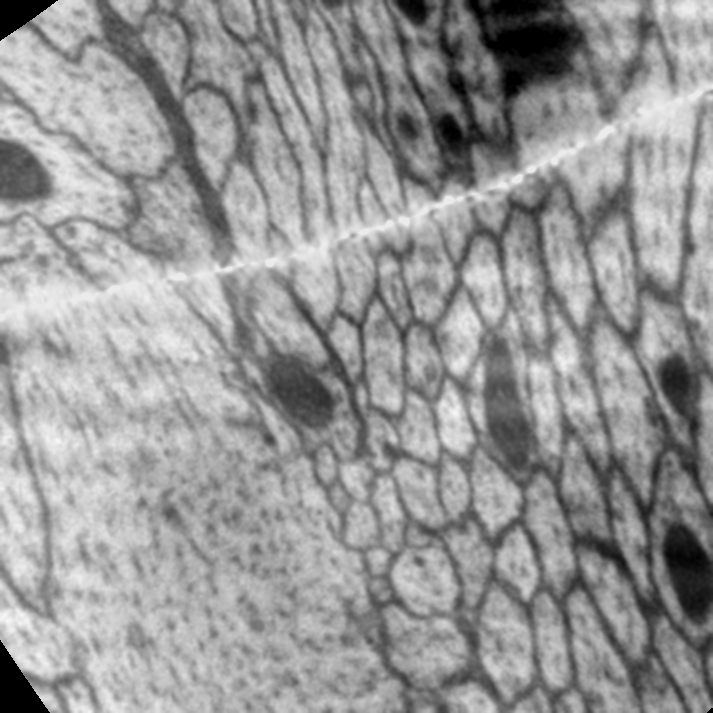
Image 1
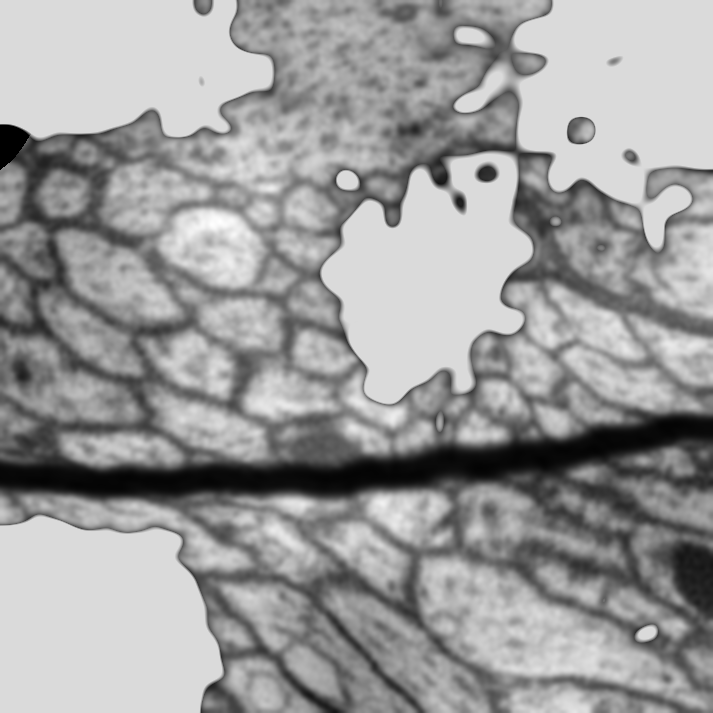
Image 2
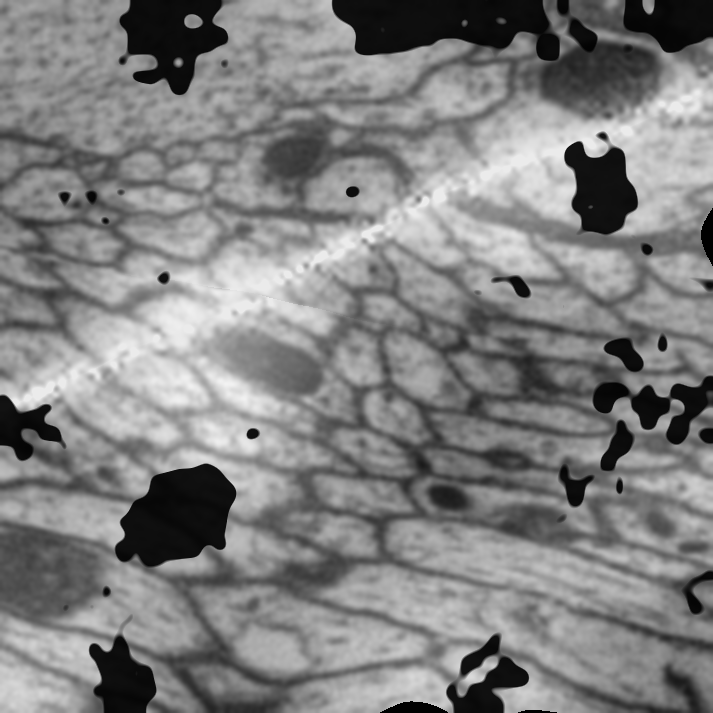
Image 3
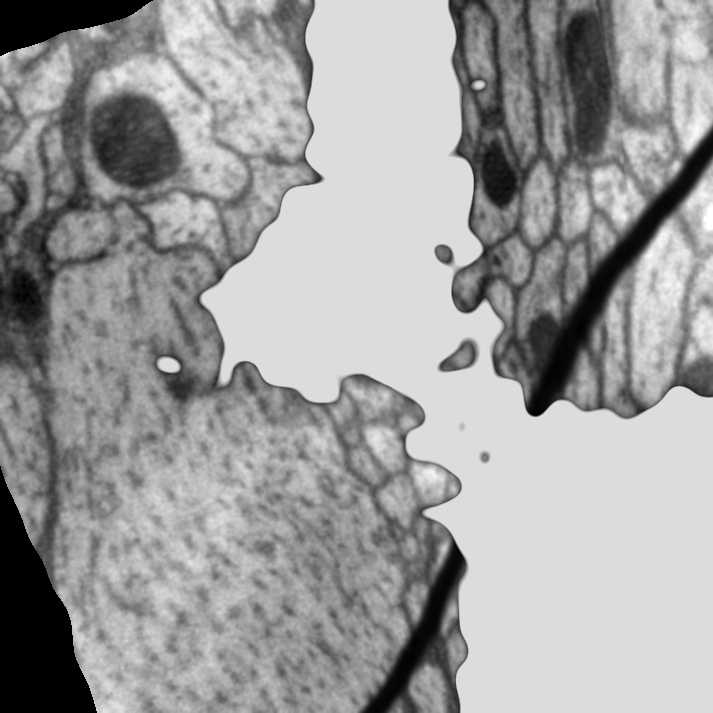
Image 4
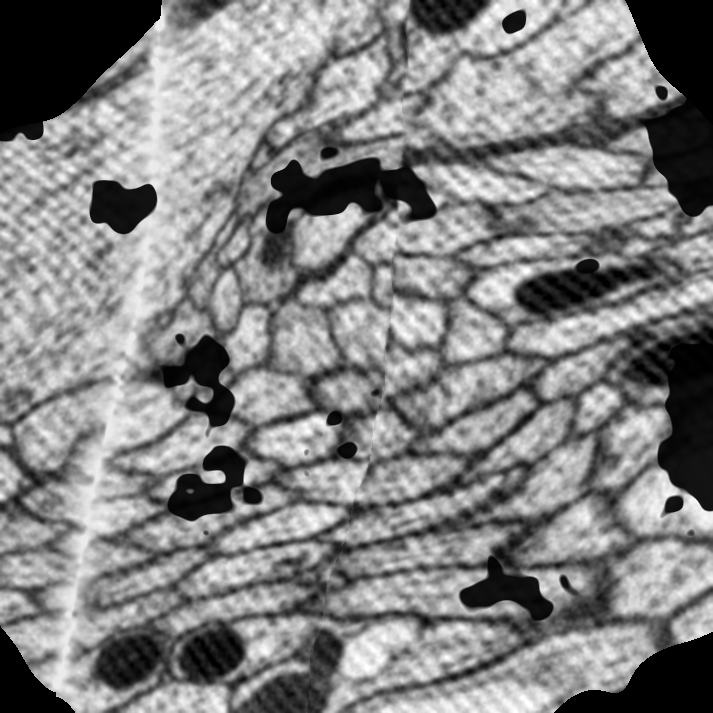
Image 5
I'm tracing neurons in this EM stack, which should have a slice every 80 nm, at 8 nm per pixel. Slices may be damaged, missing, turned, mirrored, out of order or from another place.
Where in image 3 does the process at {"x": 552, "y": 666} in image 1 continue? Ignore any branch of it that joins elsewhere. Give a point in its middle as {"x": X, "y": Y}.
{"x": 0, "y": 260}

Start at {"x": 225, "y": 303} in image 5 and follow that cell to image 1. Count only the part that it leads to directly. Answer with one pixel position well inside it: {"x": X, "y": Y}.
{"x": 357, "y": 479}

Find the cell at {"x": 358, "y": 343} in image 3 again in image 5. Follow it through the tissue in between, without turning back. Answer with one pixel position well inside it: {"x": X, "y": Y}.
{"x": 472, "y": 333}

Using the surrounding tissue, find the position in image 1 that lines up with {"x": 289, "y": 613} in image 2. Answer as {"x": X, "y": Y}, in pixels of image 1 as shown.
{"x": 701, "y": 268}

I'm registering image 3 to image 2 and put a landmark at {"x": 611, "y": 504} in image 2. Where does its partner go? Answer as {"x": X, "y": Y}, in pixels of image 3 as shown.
{"x": 549, "y": 484}

